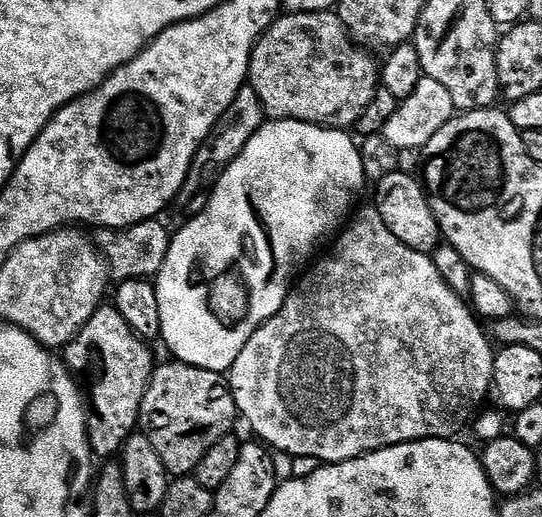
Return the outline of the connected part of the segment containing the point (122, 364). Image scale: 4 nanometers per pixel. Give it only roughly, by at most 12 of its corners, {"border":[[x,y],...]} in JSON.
{"border":[[113,305],[67,344],[92,456],[136,430],[151,351]]}

